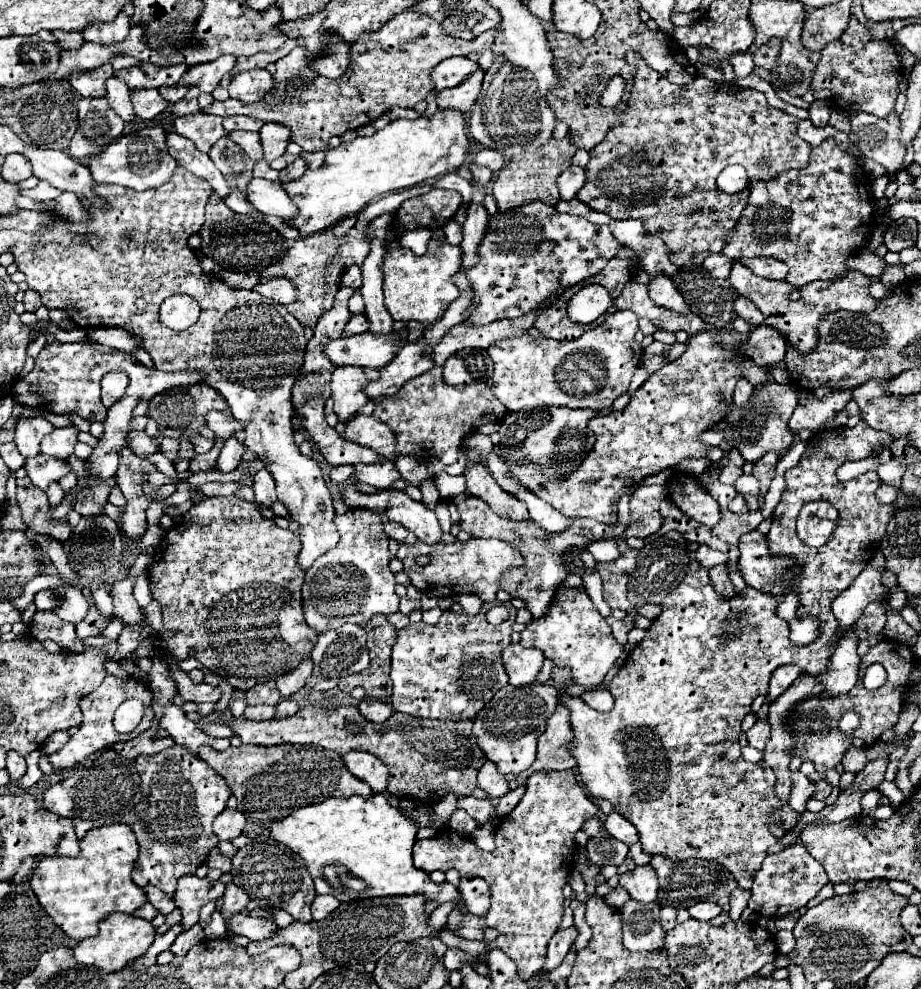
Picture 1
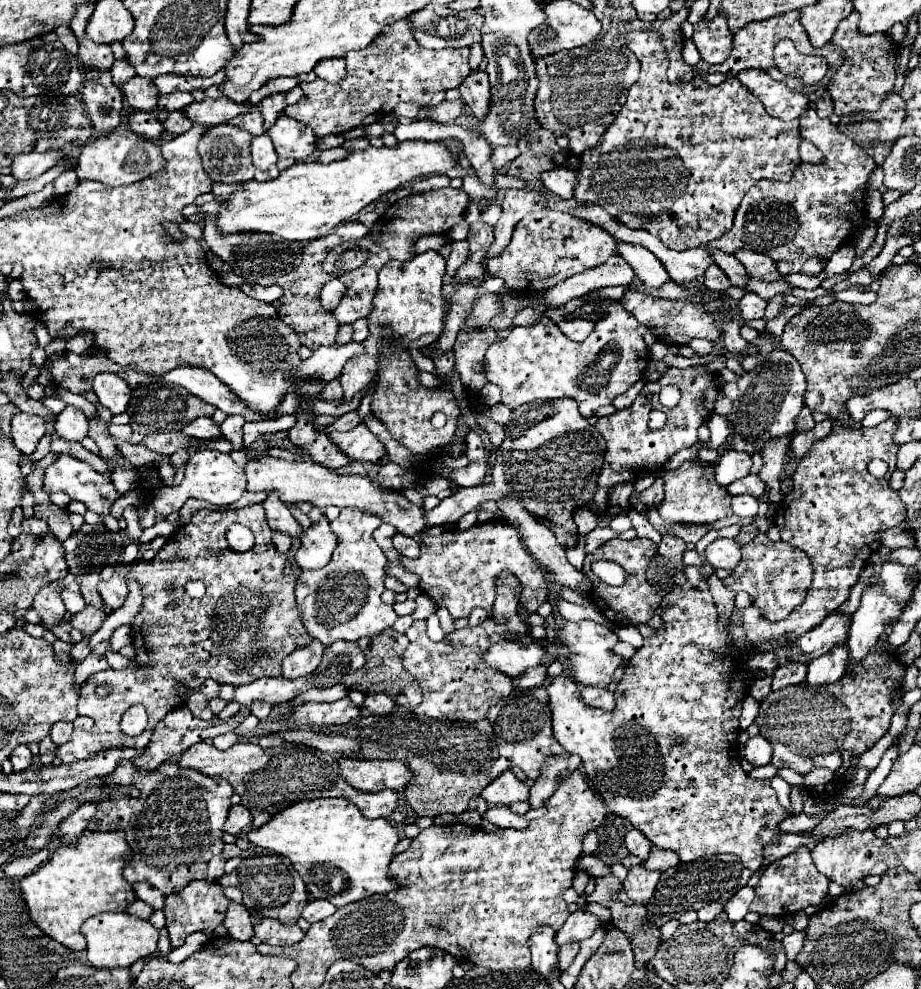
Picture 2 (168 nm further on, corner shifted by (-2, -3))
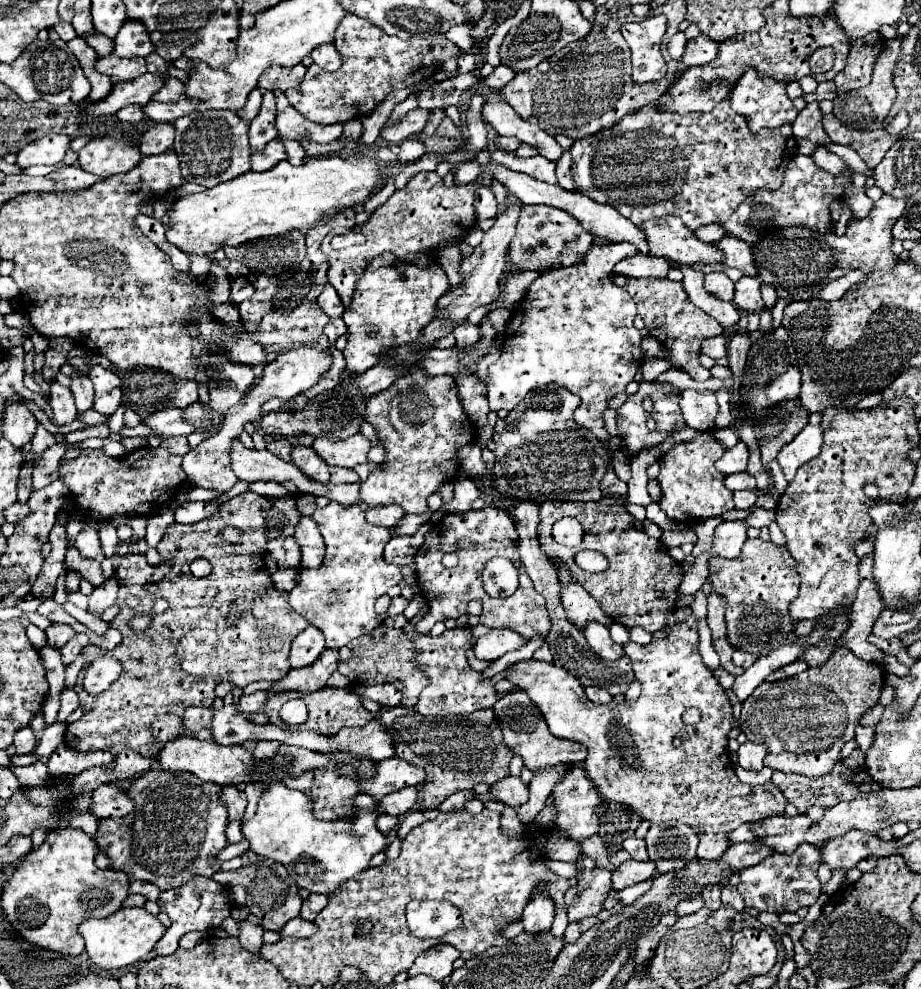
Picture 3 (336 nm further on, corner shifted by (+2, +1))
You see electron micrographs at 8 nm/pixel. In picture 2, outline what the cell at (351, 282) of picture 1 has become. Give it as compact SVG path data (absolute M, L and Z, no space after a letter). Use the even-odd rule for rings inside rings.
M333 278L331 282L327 282L321 288L321 304L323 304L323 308L331 312L341 302L343 294L345 294L345 284L339 278Z

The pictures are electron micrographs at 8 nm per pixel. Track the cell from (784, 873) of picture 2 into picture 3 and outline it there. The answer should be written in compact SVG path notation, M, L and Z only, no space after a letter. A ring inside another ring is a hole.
M801 844L791 854L773 854L759 862L757 866L745 868L739 872L739 892L745 898L747 908L767 910L781 914L785 910L795 912L801 906L813 906L817 898L821 896L821 884L817 880L817 868L819 868L819 848L811 844Z

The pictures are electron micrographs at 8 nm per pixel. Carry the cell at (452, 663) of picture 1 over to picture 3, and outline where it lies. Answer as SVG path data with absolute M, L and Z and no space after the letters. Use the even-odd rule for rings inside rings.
M413 622L403 626L409 640L415 644L415 658L425 666L425 676L429 678L427 688L421 692L415 710L423 716L463 716L481 708L491 708L497 702L493 678L483 678L467 664L467 650L473 648L471 628L445 630L441 636L433 638L429 634L419 634Z

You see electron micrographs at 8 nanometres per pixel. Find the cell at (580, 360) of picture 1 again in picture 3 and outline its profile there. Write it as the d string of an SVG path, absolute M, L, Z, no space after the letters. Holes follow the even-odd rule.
M627 242L621 244L595 244L585 262L579 266L569 266L561 270L553 270L549 274L541 274L531 288L527 290L525 298L513 310L513 318L505 328L505 342L503 352L495 364L489 366L489 384L487 384L487 398L491 410L513 410L517 402L525 398L527 392L541 388L545 384L557 382L565 386L569 392L581 398L581 406L575 412L575 420L589 428L601 442L607 444L609 434L603 426L603 410L607 408L607 400L617 392L623 392L625 386L633 380L637 368L642 362L641 332L633 326L633 318L637 316L637 308L629 292L611 280L613 266L623 260L625 256L637 254L635 246Z

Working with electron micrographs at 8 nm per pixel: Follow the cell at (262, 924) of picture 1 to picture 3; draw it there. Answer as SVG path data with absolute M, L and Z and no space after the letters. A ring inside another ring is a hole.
M293 918L293 920L289 920L287 924L285 924L285 928L281 928L281 938L287 938L287 936L291 936L291 938L307 938L307 936L311 936L313 932L315 932L317 928L315 928L315 924L313 922L307 922L307 920L303 920L303 918Z

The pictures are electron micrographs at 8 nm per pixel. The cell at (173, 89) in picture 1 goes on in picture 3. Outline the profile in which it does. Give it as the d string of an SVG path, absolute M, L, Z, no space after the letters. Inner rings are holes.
M167 78L165 86L157 94L153 94L155 102L175 102L175 100L183 100L183 98L185 98L185 86L177 78Z

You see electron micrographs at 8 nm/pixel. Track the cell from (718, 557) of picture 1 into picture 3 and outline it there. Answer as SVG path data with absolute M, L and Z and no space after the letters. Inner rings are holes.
M721 522L715 528L715 536L711 542L711 548L707 550L707 556L721 556L727 560L739 558L741 546L747 540L747 526L745 522Z

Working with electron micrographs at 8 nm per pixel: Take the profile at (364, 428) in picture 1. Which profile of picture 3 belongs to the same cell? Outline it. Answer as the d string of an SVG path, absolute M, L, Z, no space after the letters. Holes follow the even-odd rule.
M361 432L353 434L353 436L347 438L347 440L329 440L329 438L323 438L323 436L321 436L321 438L317 438L317 440L313 442L313 450L315 450L321 458L325 458L325 462L327 462L329 466L345 466L345 468L355 468L357 464L369 462L369 458L367 458L369 448L371 448L371 442L369 442Z

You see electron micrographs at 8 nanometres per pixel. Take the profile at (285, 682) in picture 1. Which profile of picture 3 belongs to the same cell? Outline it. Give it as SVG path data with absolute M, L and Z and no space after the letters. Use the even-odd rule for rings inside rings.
M307 626L295 640L289 652L289 664L291 668L303 668L313 664L319 654L325 648L325 638L321 634L321 630L317 630L315 626Z

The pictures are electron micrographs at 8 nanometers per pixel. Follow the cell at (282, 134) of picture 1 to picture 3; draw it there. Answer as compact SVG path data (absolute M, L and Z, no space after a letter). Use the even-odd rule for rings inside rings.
M275 90L273 94L277 102L277 130L281 140L297 140L299 144L303 142L327 144L337 140L343 134L343 124L321 126L321 124L309 122L289 104L289 100L281 90Z

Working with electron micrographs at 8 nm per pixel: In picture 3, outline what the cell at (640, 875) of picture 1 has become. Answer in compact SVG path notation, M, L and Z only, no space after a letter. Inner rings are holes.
M625 860L615 872L613 872L613 888L615 890L623 890L631 884L637 882L645 882L649 878L653 878L655 874L655 862L647 860L647 862L637 862L637 860Z

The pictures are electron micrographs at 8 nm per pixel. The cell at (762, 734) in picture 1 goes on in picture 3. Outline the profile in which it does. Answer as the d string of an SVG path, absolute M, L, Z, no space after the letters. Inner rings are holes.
M747 740L737 750L739 766L745 768L745 770L761 770L765 754L767 754L767 746L765 744L755 744L755 742Z

